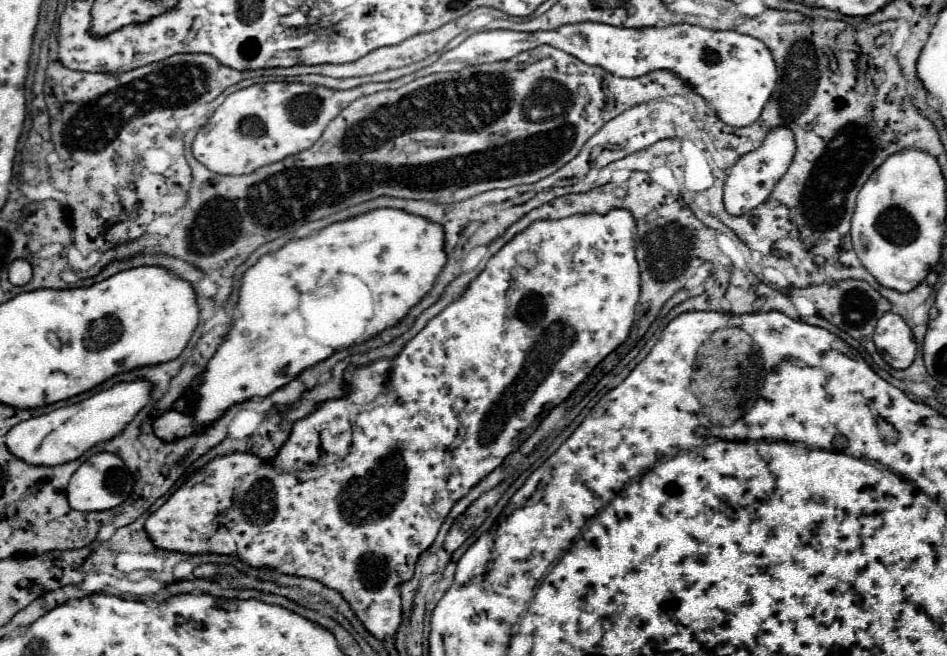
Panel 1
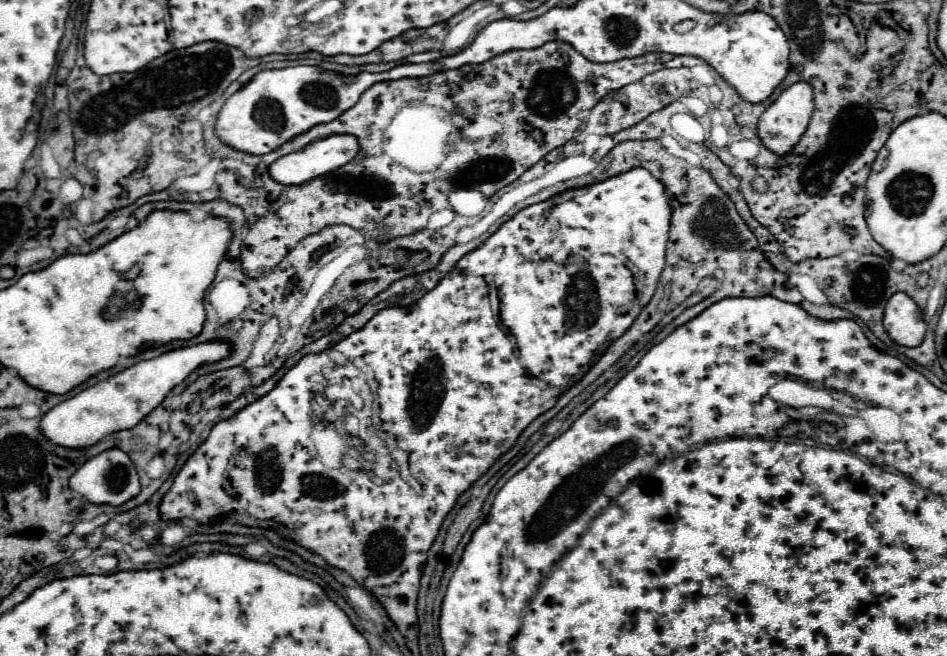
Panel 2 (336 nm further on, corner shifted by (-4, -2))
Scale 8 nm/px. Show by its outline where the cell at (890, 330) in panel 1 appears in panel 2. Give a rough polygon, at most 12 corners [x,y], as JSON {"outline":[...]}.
{"outline":[[905,293],[887,301],[883,327],[897,345],[921,345],[927,325]]}

